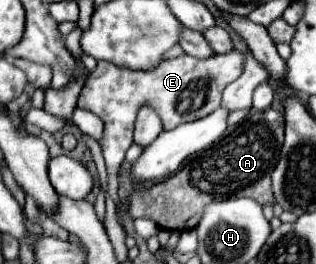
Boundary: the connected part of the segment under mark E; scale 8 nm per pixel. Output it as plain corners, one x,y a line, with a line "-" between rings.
233,50
229,54
217,54
207,60
183,54
179,58
163,60
153,72
133,72
101,60
97,68
87,76
77,106
91,110
103,120
103,136
99,140
99,146
103,150
103,158
107,164
107,194
116,203
118,220
122,226
124,211
118,196
119,168
121,162
125,160
127,148
131,146
133,120
137,112
143,106
153,108
163,122
163,130
173,130
183,122
199,120
221,106
221,92
229,82
239,78
241,66
243,66
241,54

